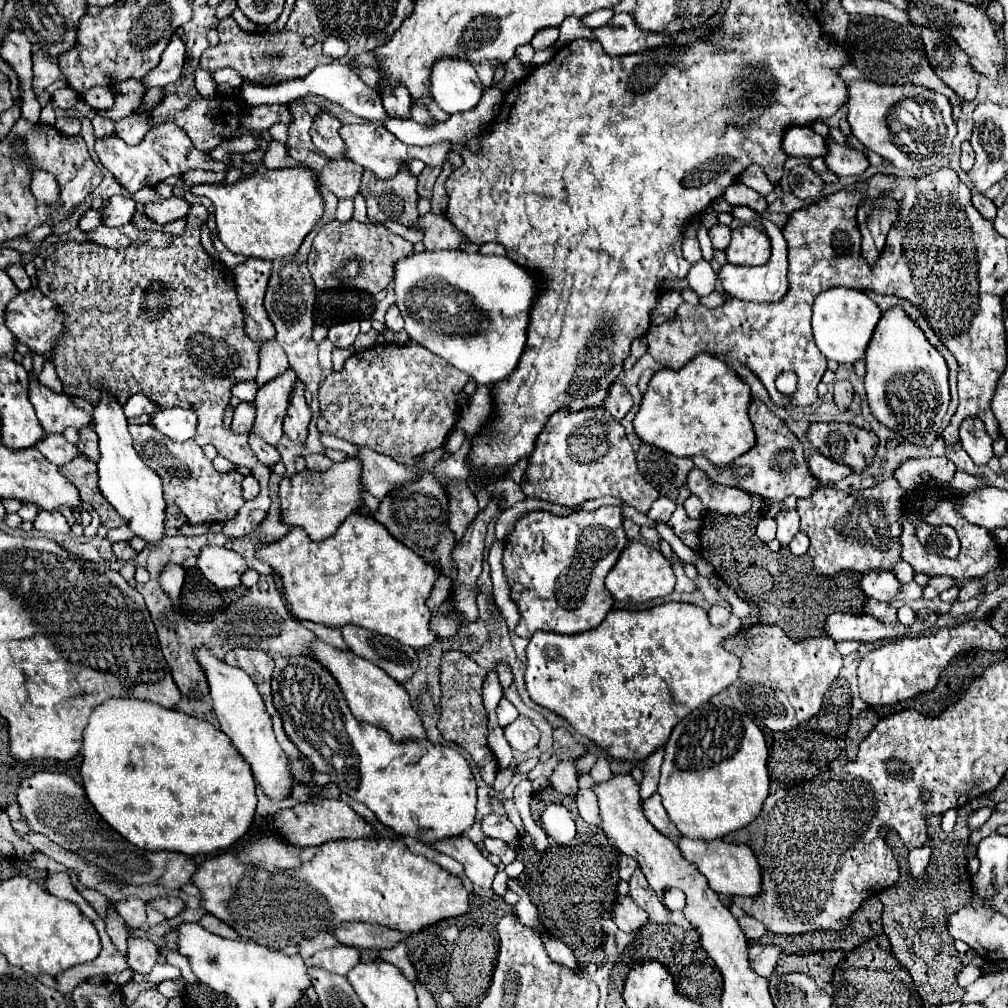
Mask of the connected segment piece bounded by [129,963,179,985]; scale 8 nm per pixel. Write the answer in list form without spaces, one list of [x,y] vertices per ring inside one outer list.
[[[163,963],[163,965],[155,967],[149,974],[135,973],[129,983],[145,982],[155,985],[161,983],[161,981],[165,981],[165,979],[177,979],[177,977],[179,977],[179,969],[173,967],[173,965]]]

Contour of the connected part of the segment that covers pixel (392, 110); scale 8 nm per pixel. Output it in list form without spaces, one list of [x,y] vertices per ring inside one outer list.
[[[395,87],[391,93],[381,93],[383,107],[391,117],[411,119],[411,95],[405,87]]]

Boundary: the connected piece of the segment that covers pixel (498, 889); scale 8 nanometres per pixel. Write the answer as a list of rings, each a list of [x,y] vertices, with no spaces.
[[[504,871],[497,872],[492,884],[492,890],[494,891],[494,893],[499,896],[504,896],[504,894],[508,890],[507,881],[508,876]]]

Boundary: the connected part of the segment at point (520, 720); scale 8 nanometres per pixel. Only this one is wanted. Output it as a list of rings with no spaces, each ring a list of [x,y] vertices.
[[[519,715],[511,725],[507,725],[505,729],[505,739],[509,741],[511,749],[515,751],[529,751],[539,743],[539,731],[533,725],[533,721],[525,715]]]

